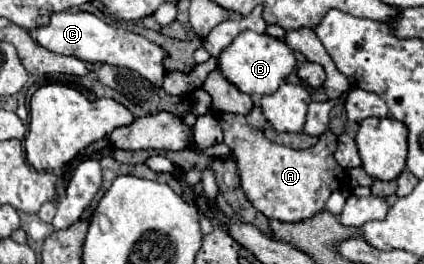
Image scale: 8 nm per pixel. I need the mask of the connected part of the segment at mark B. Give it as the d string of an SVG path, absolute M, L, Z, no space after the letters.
M253 31L239 33L217 57L217 69L221 75L233 83L239 91L247 95L269 95L279 89L285 77L295 69L295 55L285 41L269 35L259 35Z

